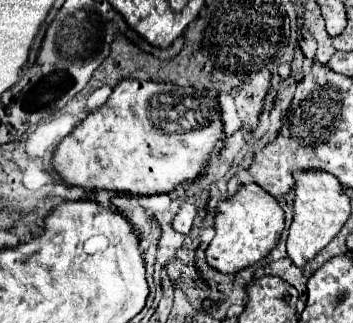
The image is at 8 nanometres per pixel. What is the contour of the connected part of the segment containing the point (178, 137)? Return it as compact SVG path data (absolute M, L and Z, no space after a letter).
M126 78L114 86L108 102L88 112L88 116L56 146L54 170L68 186L82 186L86 190L110 190L130 194L168 194L182 182L198 178L208 160L216 154L216 144L224 142L222 112L216 96L206 90L196 90L190 84L178 86L170 82L144 82Z

